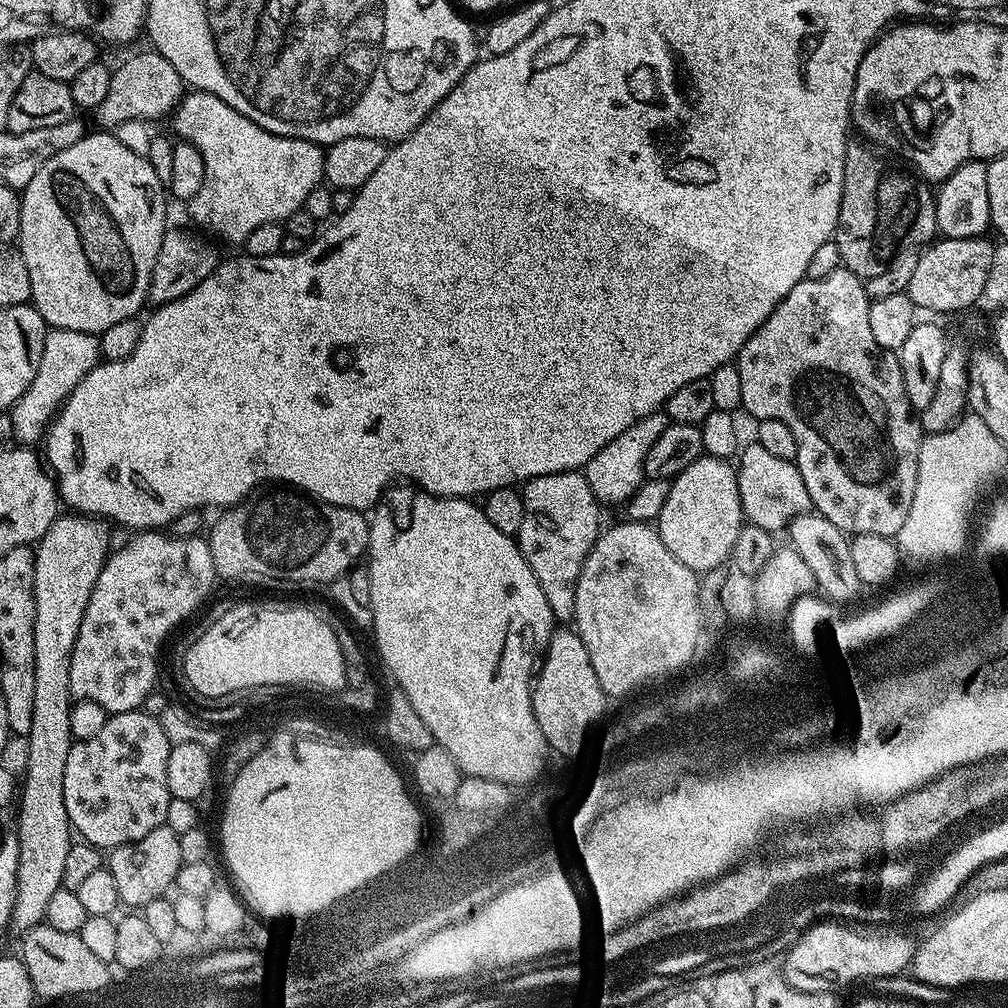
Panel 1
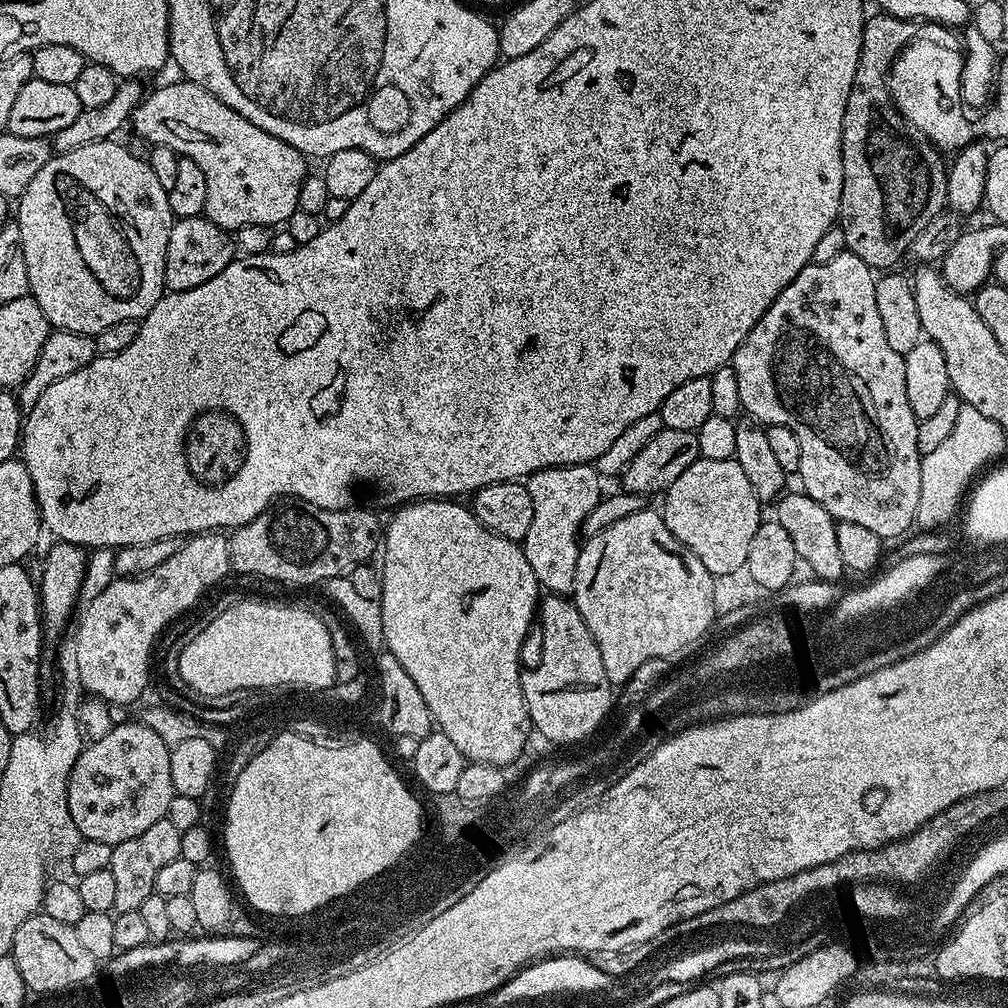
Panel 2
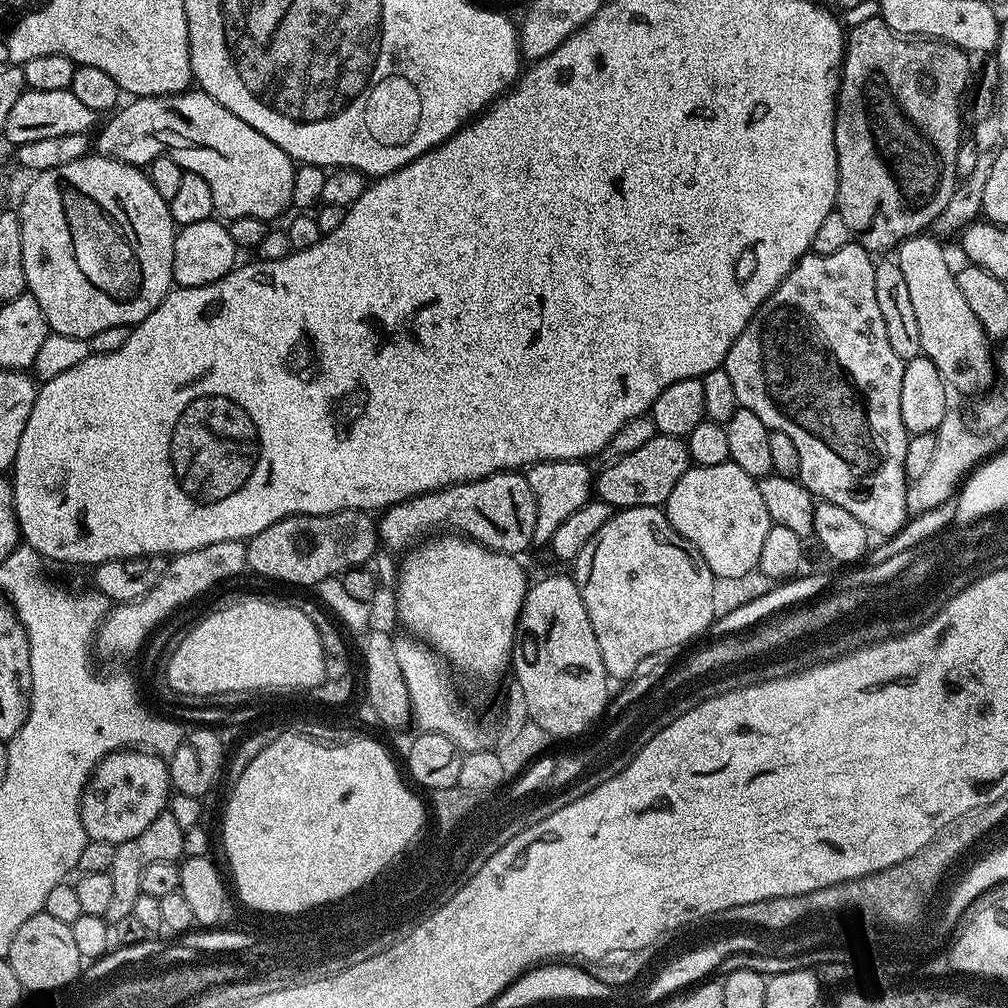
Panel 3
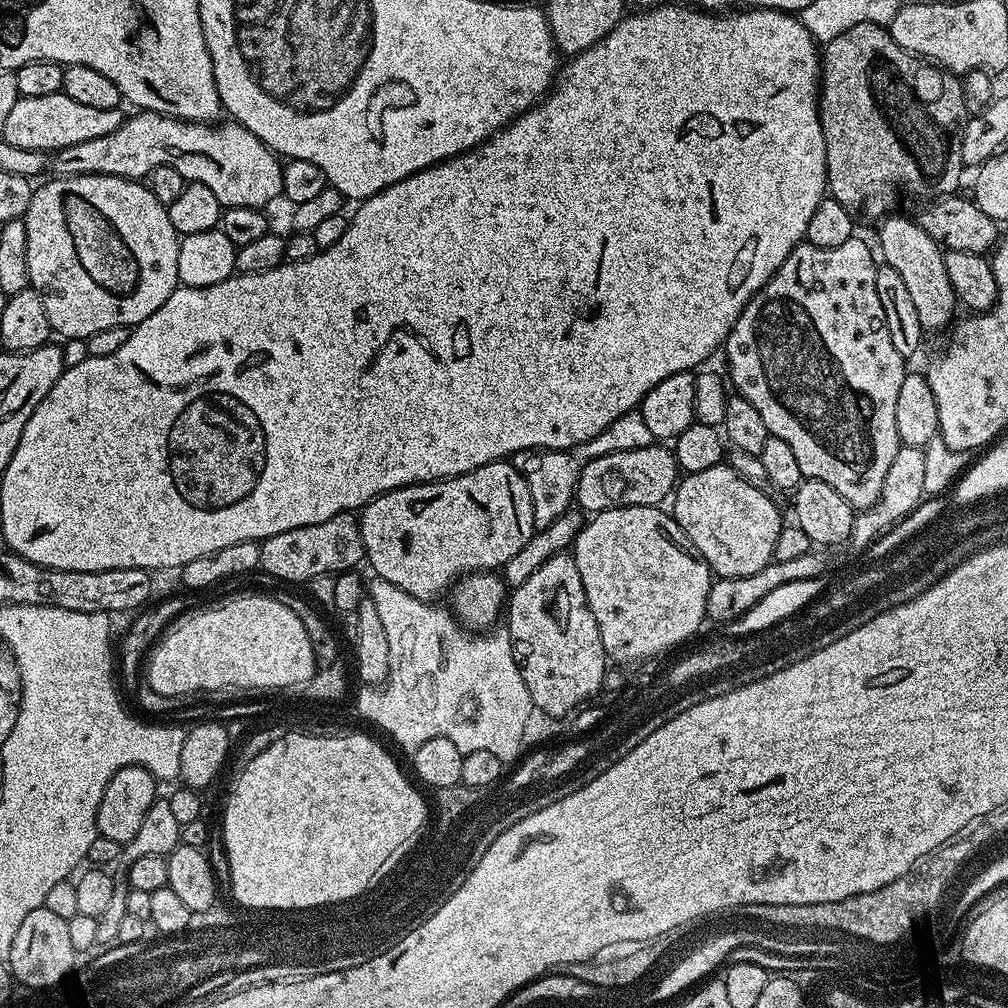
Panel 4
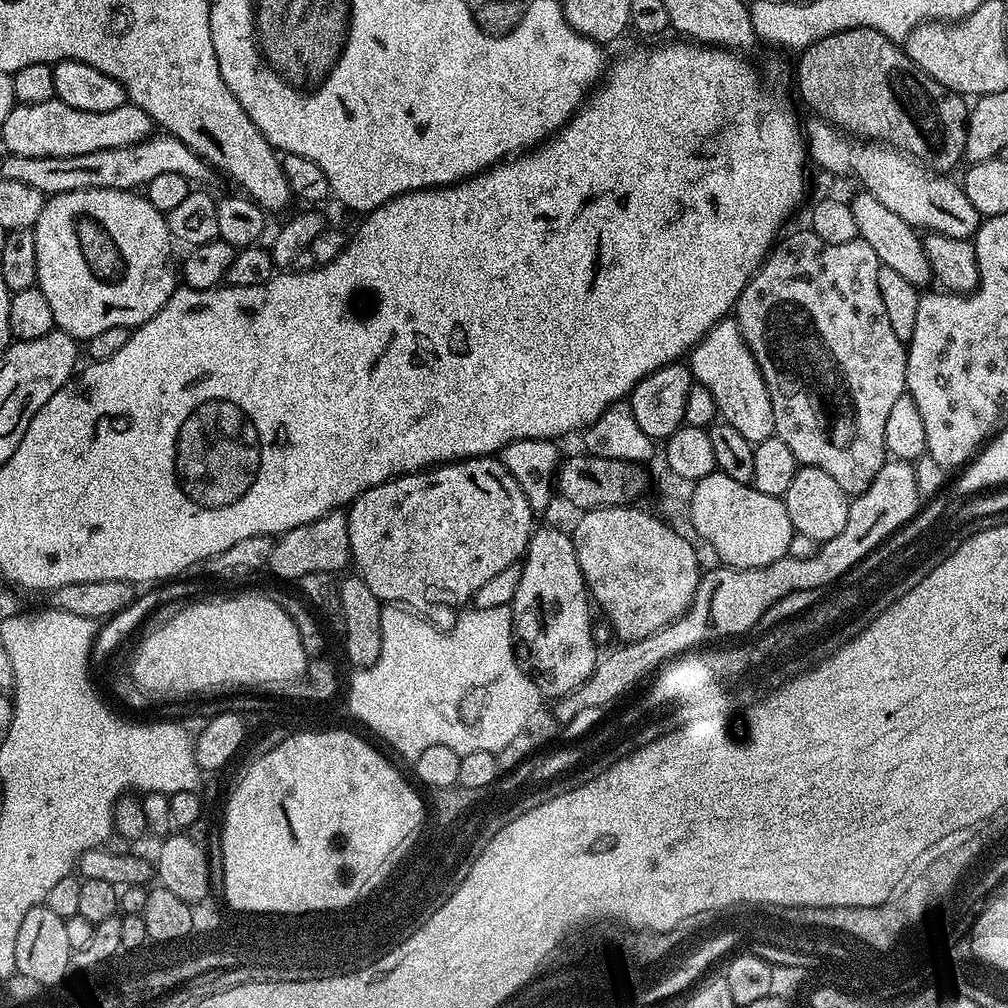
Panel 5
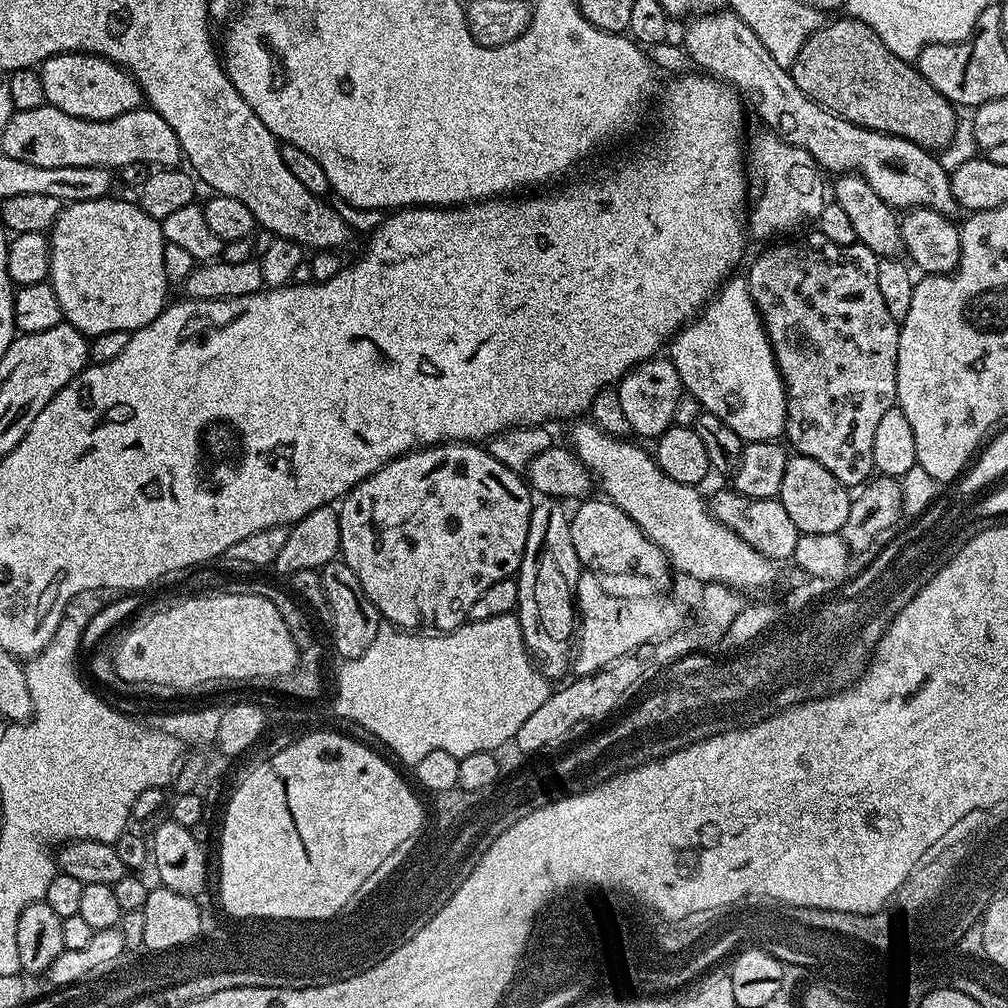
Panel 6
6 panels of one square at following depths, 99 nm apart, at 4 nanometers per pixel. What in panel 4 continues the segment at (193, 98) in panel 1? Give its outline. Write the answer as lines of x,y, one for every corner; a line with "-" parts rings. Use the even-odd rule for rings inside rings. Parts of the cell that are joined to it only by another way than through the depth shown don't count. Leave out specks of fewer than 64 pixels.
137,111
129,115
118,130
102,134
102,138
90,138
90,142
78,142
78,146
66,146
51,153
50,172
57,176
81,176
82,174
106,174
121,176
127,180
143,181
158,166
174,166
182,174
185,182
210,186
210,191
218,197
224,208
246,206
263,209
282,193
282,164
275,152
258,139
250,130
235,122
195,124
189,120
179,120
173,116
163,116
157,112

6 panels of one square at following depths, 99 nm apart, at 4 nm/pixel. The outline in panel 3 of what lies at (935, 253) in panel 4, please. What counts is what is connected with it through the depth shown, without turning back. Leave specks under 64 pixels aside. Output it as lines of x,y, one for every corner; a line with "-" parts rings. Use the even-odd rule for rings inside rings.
921,234
901,242
894,252
895,262
910,290
910,302
918,321
920,351
938,366
938,374
942,374
949,389
984,394
993,387
998,376
994,348
992,352
989,336
978,318
974,318
974,310
970,310
962,290
958,290
953,265
948,265
948,256
939,243
943,244
935,235

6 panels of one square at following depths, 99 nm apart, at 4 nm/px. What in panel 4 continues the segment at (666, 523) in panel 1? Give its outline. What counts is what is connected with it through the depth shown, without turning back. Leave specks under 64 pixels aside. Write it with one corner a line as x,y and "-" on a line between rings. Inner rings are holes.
721,462
718,466
710,466
710,470
687,473
675,487
670,512
713,573
733,580
758,574
762,566
773,561
774,542
778,542
782,521
768,494
763,488
750,486
746,478

